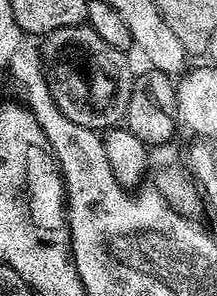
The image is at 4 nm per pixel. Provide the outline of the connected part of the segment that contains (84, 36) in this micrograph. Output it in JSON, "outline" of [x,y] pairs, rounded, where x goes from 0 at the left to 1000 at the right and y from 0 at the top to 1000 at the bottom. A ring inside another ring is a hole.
{"outline":[[[304,88],[212,118],[189,142],[189,226],[263,365],[336,419],[488,446],[571,409],[613,274],[581,179],[502,162],[419,88]]]}

